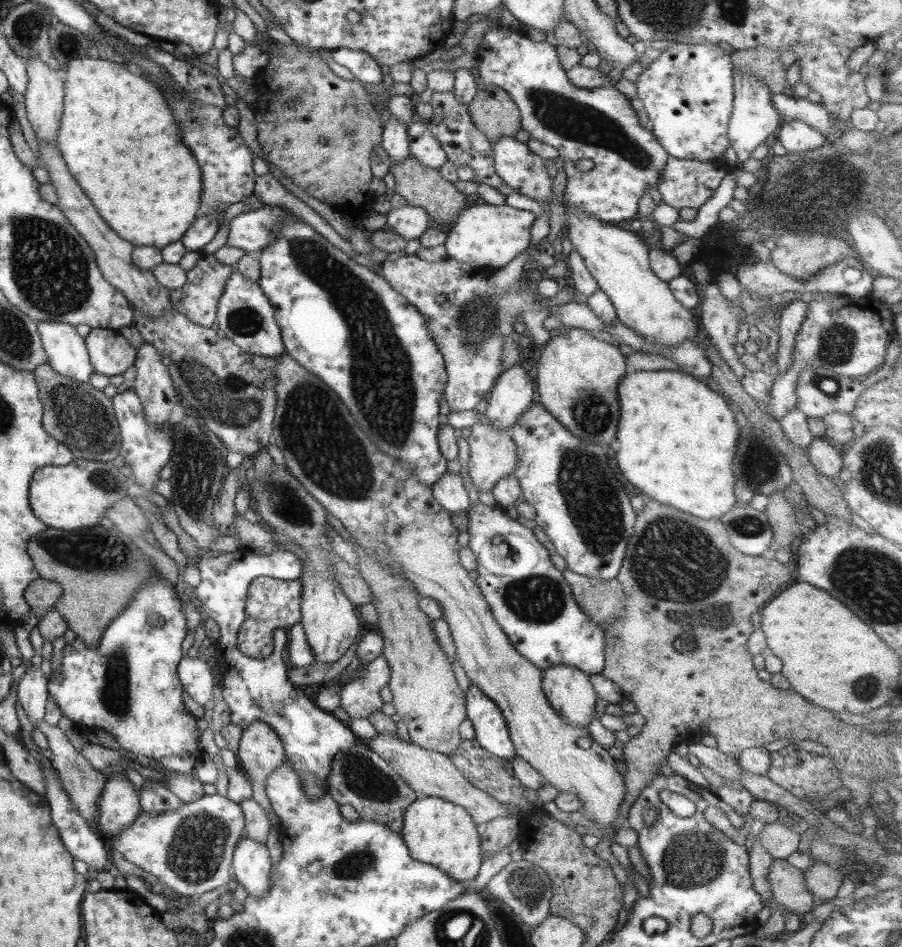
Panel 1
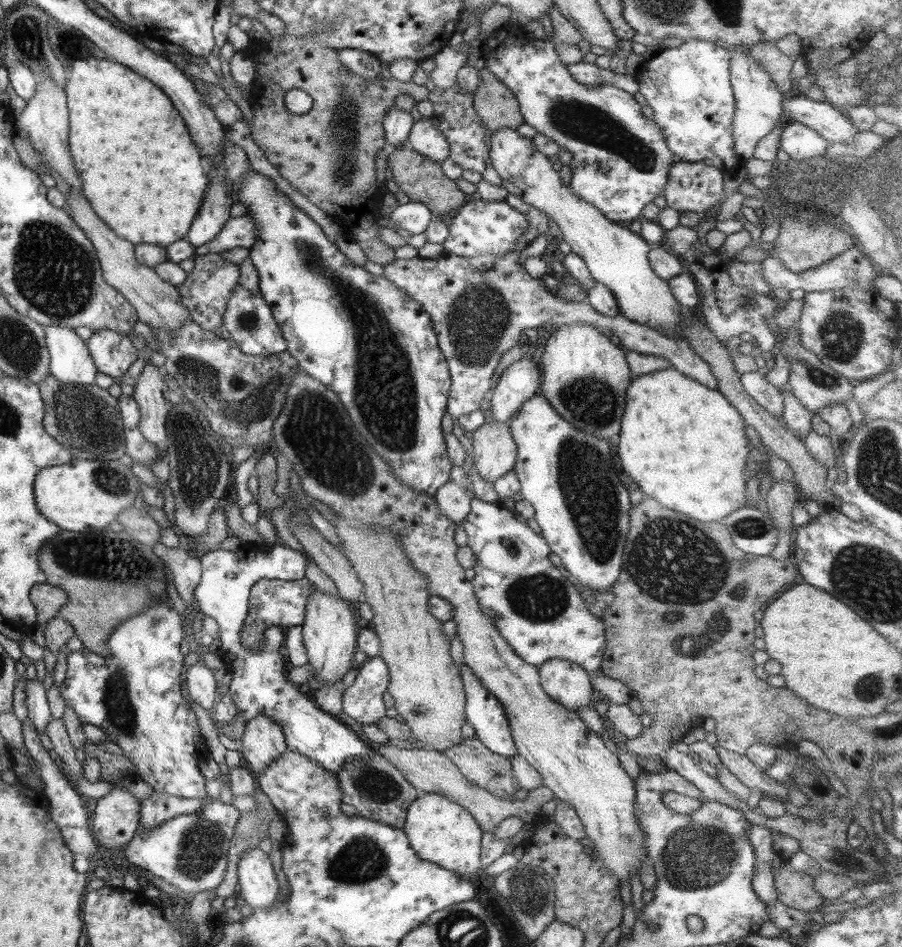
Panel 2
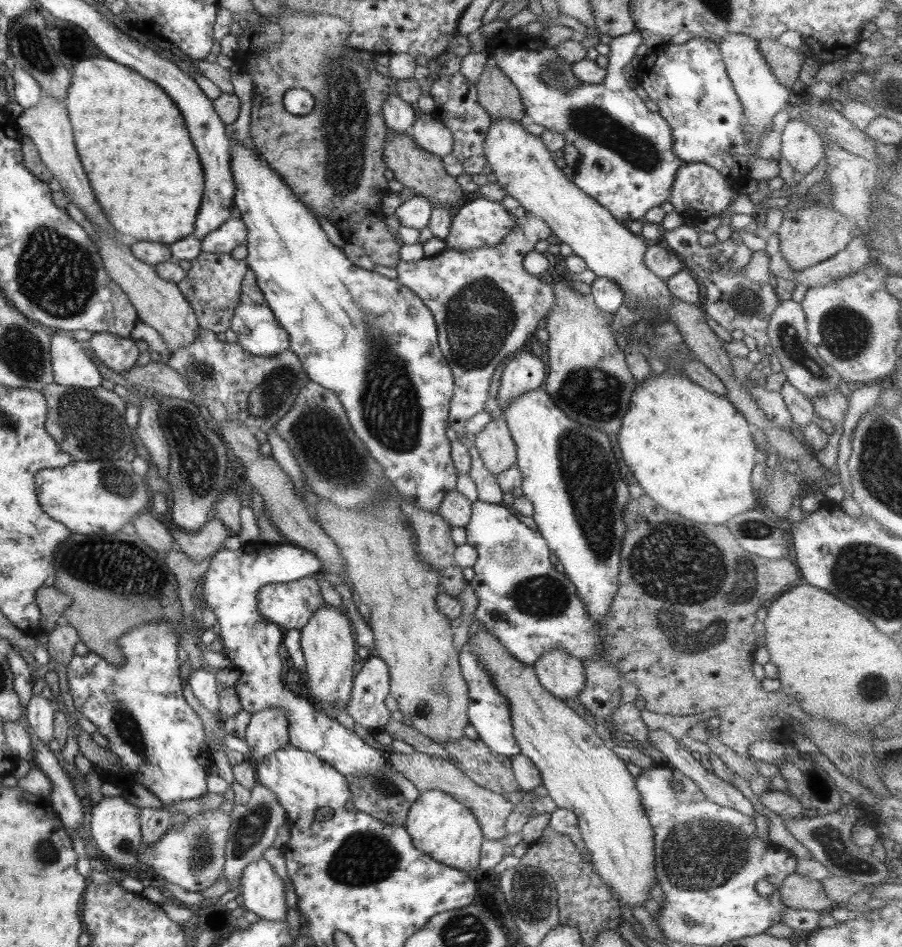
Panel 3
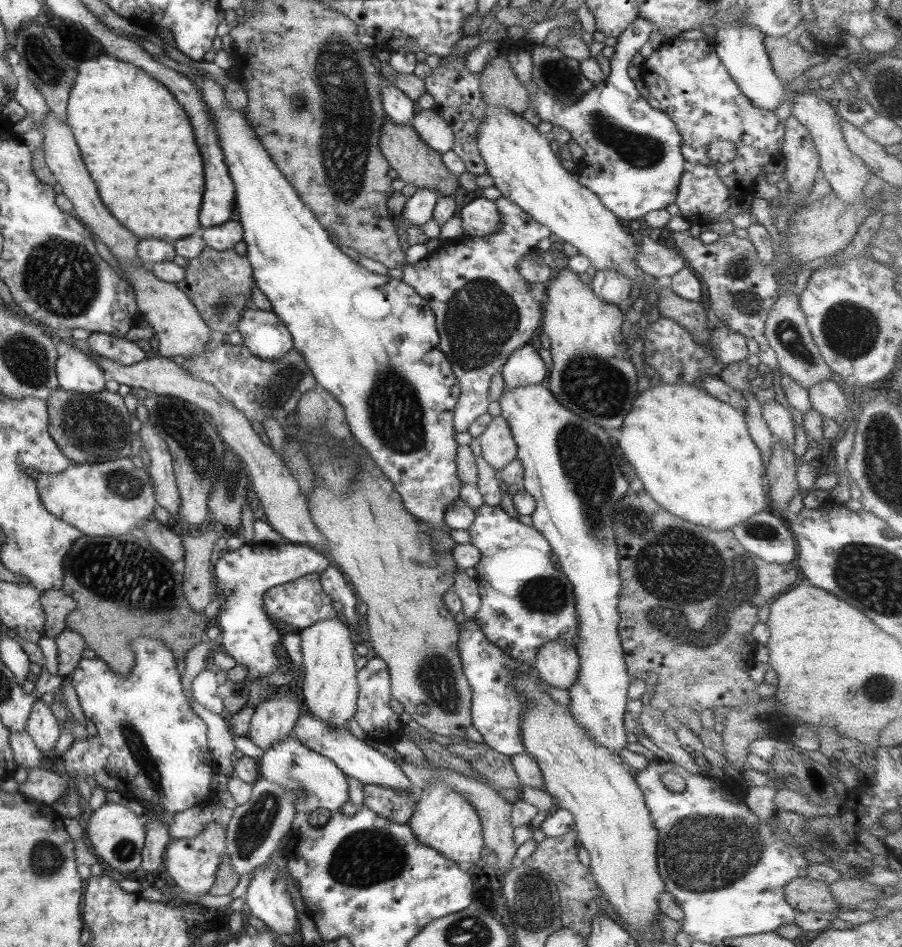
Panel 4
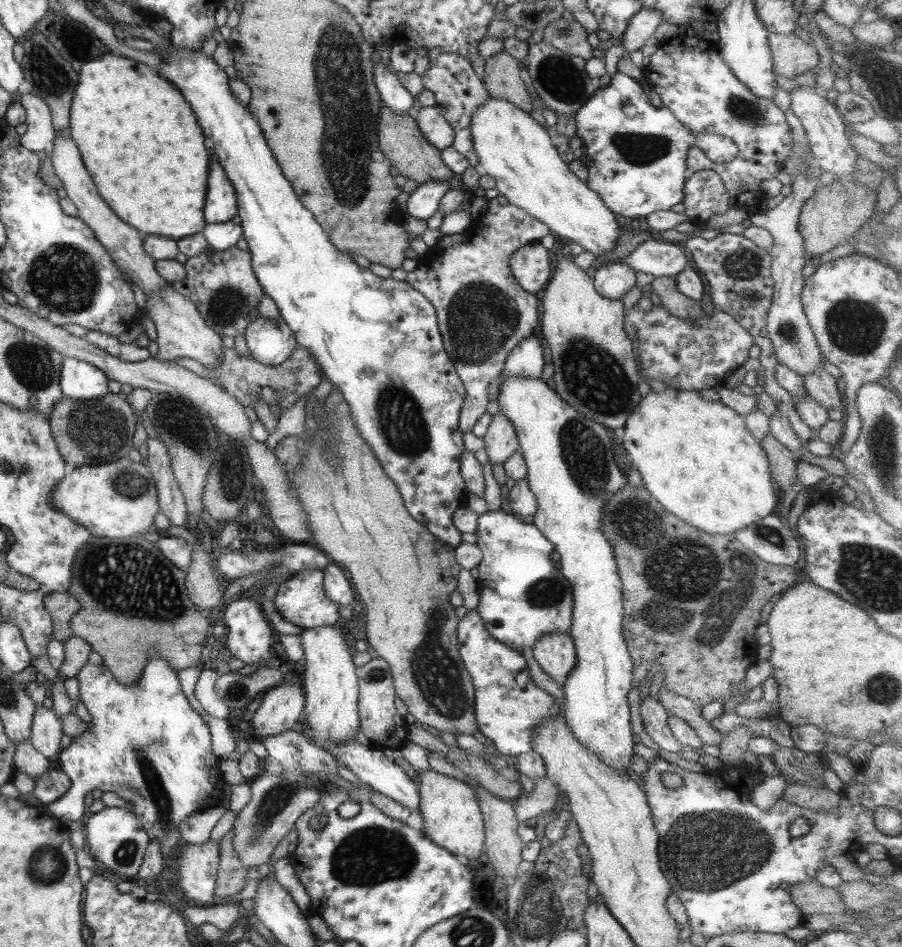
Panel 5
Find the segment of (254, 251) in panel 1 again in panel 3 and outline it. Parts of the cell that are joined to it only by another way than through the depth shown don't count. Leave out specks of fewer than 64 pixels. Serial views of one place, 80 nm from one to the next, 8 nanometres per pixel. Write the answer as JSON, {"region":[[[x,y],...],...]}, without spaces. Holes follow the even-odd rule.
{"region":[[[229,218],[201,240],[201,251],[207,253],[231,253],[236,246],[246,245],[247,229],[239,218]]]}

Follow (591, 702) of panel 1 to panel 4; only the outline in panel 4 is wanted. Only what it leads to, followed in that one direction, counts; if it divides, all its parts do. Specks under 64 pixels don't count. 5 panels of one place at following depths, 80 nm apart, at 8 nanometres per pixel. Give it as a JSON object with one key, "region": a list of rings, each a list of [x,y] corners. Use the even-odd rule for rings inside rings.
{"region":[[[553,641],[538,648],[533,667],[545,684],[569,690],[577,680],[578,663],[575,647]]]}

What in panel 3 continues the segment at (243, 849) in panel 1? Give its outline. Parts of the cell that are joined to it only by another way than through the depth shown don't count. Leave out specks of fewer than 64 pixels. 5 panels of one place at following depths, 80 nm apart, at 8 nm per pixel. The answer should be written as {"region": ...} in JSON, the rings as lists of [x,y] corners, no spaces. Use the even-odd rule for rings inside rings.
{"region":[[[259,855],[244,867],[241,870],[239,903],[245,910],[250,910],[259,917],[272,921],[285,921],[284,883],[275,875],[271,865]]]}

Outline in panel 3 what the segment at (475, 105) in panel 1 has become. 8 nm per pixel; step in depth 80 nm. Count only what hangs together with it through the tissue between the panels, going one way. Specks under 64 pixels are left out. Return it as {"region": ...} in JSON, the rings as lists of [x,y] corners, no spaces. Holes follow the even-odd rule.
{"region":[[[487,58],[485,61],[475,85],[477,104],[491,118],[491,123],[501,119],[515,121],[515,123],[526,120],[519,91],[496,67],[492,58]]]}

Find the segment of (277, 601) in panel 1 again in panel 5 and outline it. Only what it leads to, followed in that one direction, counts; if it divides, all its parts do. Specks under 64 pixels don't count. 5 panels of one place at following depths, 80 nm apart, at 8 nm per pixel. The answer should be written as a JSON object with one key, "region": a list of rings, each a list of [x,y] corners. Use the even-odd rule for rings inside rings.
{"region":[[[302,570],[280,583],[271,600],[279,615],[302,630],[319,628],[319,626],[333,626],[340,617],[338,613],[340,604],[332,602],[326,596],[322,578],[321,570]]]}

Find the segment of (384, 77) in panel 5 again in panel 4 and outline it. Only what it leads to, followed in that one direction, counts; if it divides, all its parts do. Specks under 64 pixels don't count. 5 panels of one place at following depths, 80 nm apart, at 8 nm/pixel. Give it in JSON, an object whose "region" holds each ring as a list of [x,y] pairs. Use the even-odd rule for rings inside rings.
{"region":[[[381,77],[381,102],[384,117],[393,121],[393,125],[410,125],[413,120],[413,102],[393,83]]]}

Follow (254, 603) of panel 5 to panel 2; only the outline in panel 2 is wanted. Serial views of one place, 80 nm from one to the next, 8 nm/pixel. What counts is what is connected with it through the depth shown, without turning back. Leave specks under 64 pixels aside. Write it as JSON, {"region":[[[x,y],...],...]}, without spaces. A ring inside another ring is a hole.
{"region":[[[244,544],[236,551],[219,548],[205,551],[199,556],[200,581],[195,586],[193,601],[203,615],[212,617],[219,626],[218,656],[231,676],[227,696],[235,705],[236,716],[245,723],[256,716],[266,716],[277,722],[286,750],[302,754],[327,772],[337,772],[343,761],[354,759],[371,751],[343,721],[323,712],[314,701],[299,693],[287,679],[288,666],[279,655],[283,646],[284,629],[267,627],[263,643],[258,650],[249,650],[239,643],[241,628],[249,610],[249,590],[257,580],[299,580],[303,578],[305,557],[287,546],[275,544]]]}

